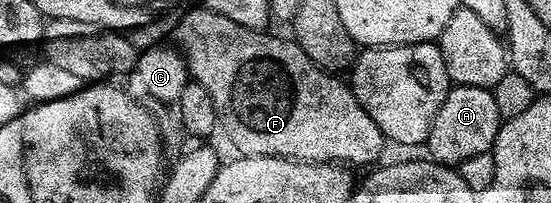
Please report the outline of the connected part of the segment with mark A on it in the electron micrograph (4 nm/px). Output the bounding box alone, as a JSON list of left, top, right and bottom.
[425,85,500,168]

